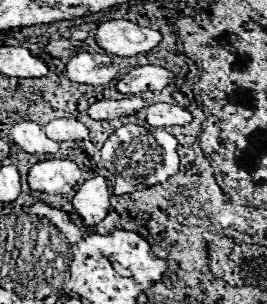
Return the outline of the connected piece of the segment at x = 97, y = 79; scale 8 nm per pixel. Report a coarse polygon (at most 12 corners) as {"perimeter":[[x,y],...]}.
{"perimeter":[[81,52],[67,62],[71,82],[101,86],[119,74],[109,54]]}

